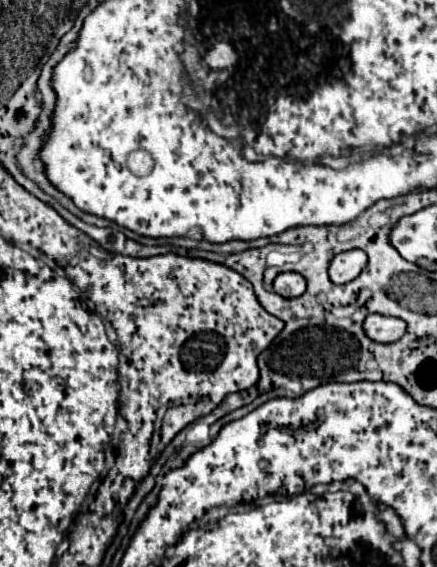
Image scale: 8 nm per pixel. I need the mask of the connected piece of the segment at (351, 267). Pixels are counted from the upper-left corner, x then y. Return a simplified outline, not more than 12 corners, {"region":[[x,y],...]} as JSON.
{"region":[[351,249],[329,265],[333,283],[349,283],[367,265],[367,253]]}

